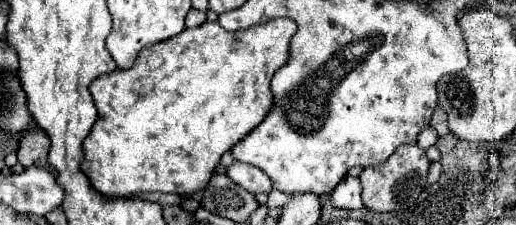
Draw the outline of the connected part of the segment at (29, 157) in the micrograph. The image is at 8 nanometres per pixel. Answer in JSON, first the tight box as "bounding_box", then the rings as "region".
{"bounding_box":[18,128,54,172],"region":[[[30,128],[24,132],[24,138],[20,140],[18,162],[24,168],[40,166],[54,172],[48,164],[48,150],[50,150],[50,138],[46,136],[46,132],[40,128]]]}

